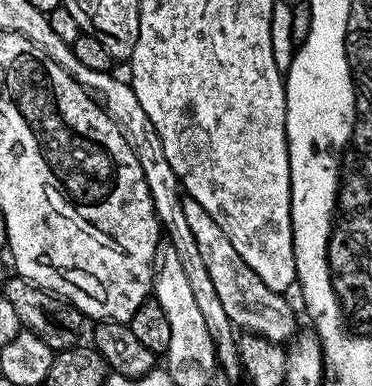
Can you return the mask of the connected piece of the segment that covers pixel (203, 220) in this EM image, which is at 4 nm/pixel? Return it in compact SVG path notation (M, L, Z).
M185 197L182 212L186 212L190 233L198 244L202 261L206 263L206 269L210 272L210 280L218 291L218 300L222 300L222 308L226 308L226 316L230 316L233 327L268 338L271 342L287 343L298 329L296 318L288 307L286 300L288 298L283 293L271 291L255 275L250 265L242 260L242 256L238 254L234 244L226 236L226 232L222 232L222 228L214 224L214 216L210 216L210 212L202 208L202 204L198 204L190 197Z

